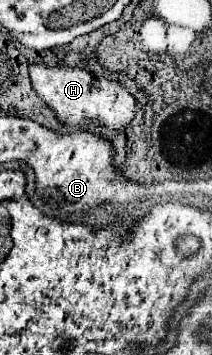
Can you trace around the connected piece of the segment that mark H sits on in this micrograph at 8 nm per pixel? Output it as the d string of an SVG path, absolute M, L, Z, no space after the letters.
M30 63L30 79L38 97L46 101L48 107L54 109L58 119L66 125L78 125L82 121L100 121L106 127L122 129L134 117L136 101L128 93L128 89L118 81L110 81L106 77L94 77L86 69L68 67L68 65L48 67L44 63Z

